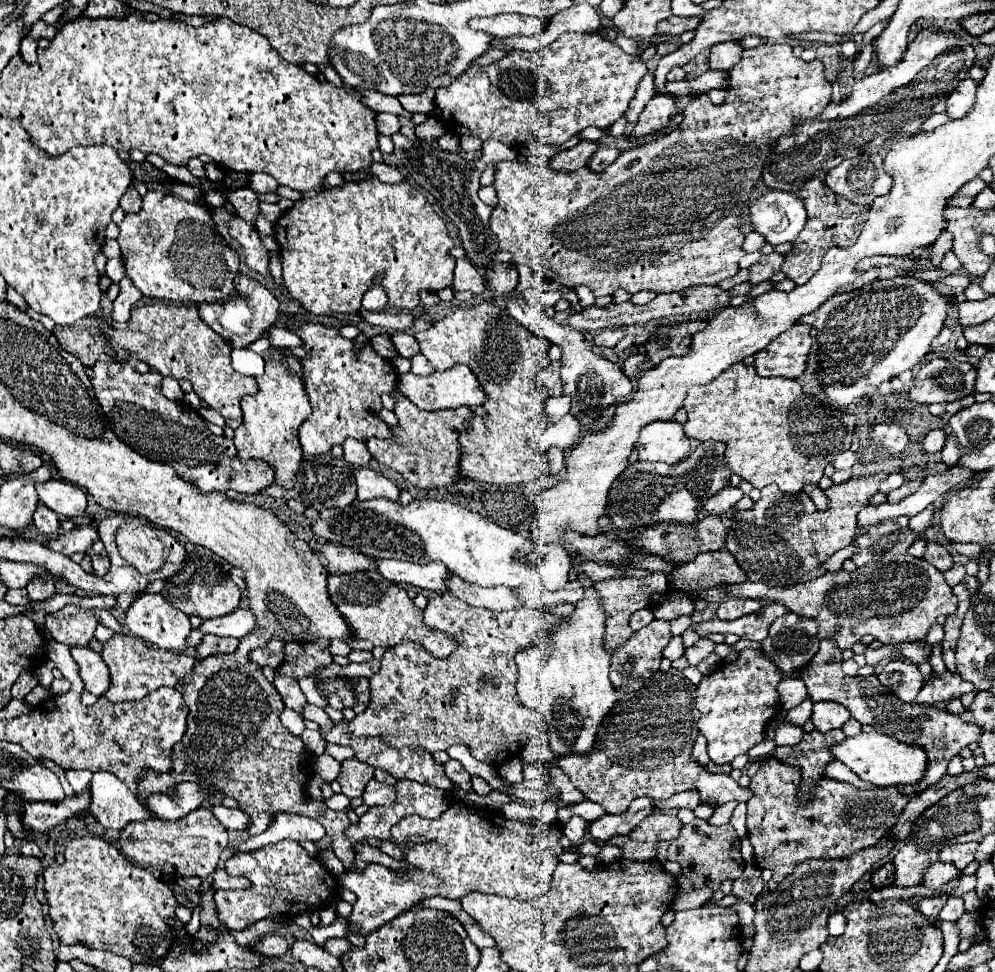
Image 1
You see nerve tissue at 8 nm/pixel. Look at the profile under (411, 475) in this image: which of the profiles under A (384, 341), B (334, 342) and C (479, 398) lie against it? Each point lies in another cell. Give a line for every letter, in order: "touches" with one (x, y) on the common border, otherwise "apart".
A: apart
B: touches (383, 438)
C: touches (435, 409)

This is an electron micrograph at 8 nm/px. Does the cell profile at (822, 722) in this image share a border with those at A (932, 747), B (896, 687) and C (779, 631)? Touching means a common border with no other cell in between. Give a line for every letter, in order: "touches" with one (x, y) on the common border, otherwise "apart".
A: touches (838, 703)
B: apart
C: apart

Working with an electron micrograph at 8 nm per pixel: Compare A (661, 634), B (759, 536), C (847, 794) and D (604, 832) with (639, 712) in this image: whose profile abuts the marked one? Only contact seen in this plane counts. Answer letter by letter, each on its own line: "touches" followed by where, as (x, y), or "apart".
A: touches (639, 687)
B: apart
C: touches (751, 794)
D: touches (630, 804)

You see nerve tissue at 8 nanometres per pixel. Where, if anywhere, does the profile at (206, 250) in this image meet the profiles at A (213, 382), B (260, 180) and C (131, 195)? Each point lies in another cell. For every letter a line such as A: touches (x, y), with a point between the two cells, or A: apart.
A: touches (178, 303)
B: apart
C: touches (138, 210)

